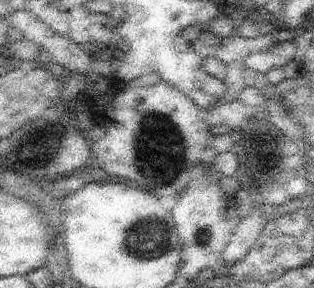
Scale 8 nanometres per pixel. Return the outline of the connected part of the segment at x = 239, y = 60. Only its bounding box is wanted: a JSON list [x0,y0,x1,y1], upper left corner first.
[192,28,283,104]

